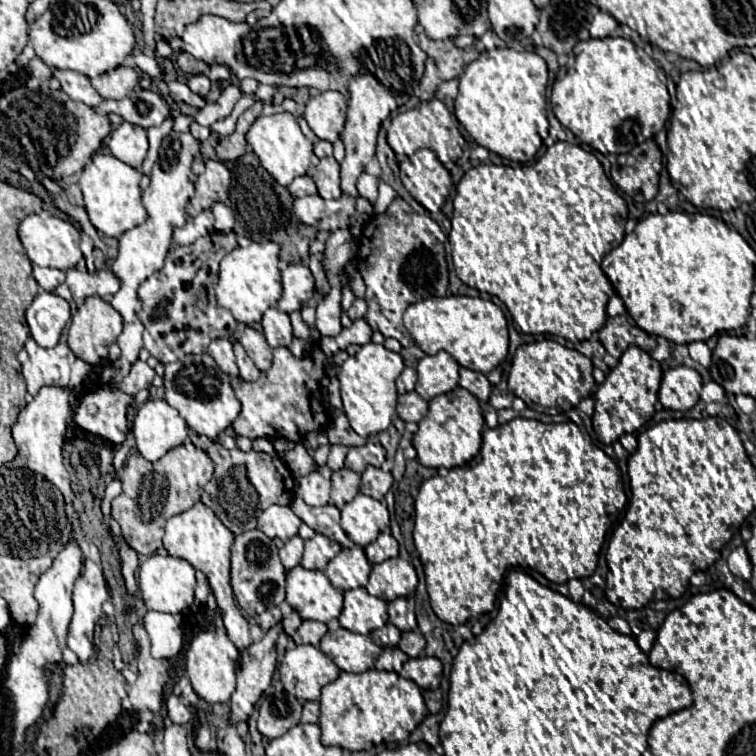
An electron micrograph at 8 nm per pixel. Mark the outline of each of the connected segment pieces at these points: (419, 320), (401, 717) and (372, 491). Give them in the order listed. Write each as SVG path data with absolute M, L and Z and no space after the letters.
M446 295L430 297L412 303L404 311L404 325L414 337L416 345L426 353L434 355L438 351L450 353L462 367L472 371L490 373L508 355L508 327L504 311L490 299L466 297L466 295Z
M368 669L364 673L346 673L322 687L320 729L322 745L338 745L348 751L364 751L380 743L404 741L428 715L422 690L414 681L394 671Z
M368 465L366 471L362 473L362 481L360 481L360 493L366 493L378 501L384 499L384 495L388 493L388 489L392 487L392 473L386 473L378 467Z

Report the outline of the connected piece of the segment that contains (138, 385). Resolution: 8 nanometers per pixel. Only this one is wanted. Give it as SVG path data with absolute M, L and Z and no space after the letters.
M136 361L132 365L132 371L124 377L124 381L120 383L120 389L128 395L136 395L140 389L148 389L152 385L152 379L154 379L154 369L144 363L144 361Z

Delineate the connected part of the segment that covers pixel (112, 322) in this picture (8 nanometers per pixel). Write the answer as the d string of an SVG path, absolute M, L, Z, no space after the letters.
M88 297L82 307L78 307L76 317L72 317L72 325L68 329L68 345L74 355L90 365L102 365L108 359L108 347L118 339L122 333L122 317L118 311L100 297Z

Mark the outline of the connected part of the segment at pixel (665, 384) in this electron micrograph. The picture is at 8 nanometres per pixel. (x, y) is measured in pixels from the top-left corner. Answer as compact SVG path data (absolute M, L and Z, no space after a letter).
M684 365L670 367L664 371L658 399L664 409L688 411L698 403L700 387L702 387L702 379L694 369Z

